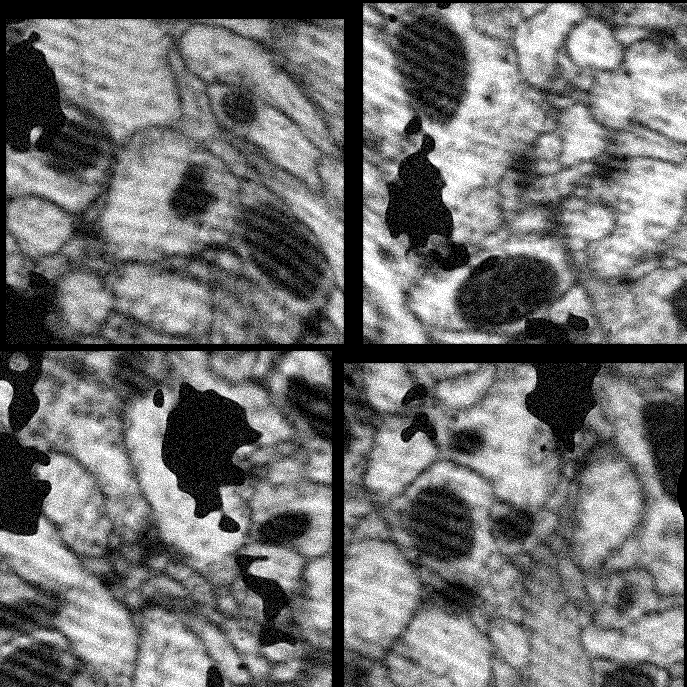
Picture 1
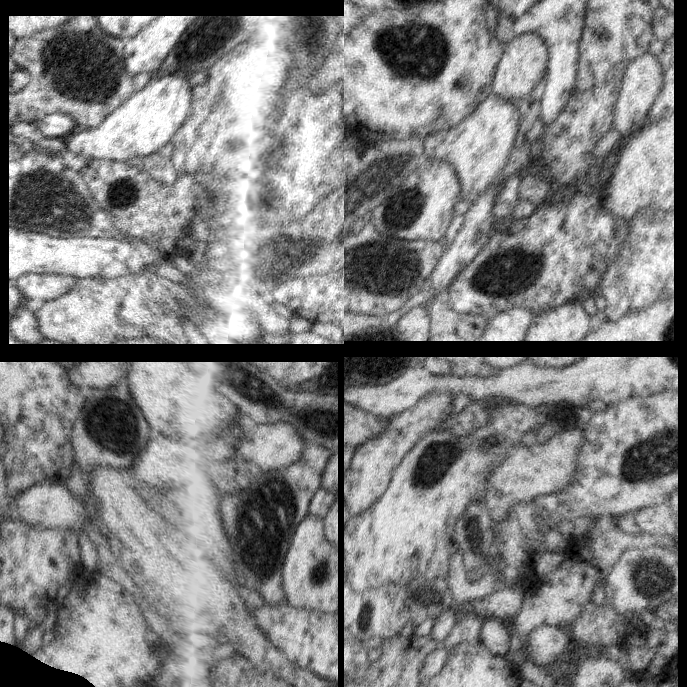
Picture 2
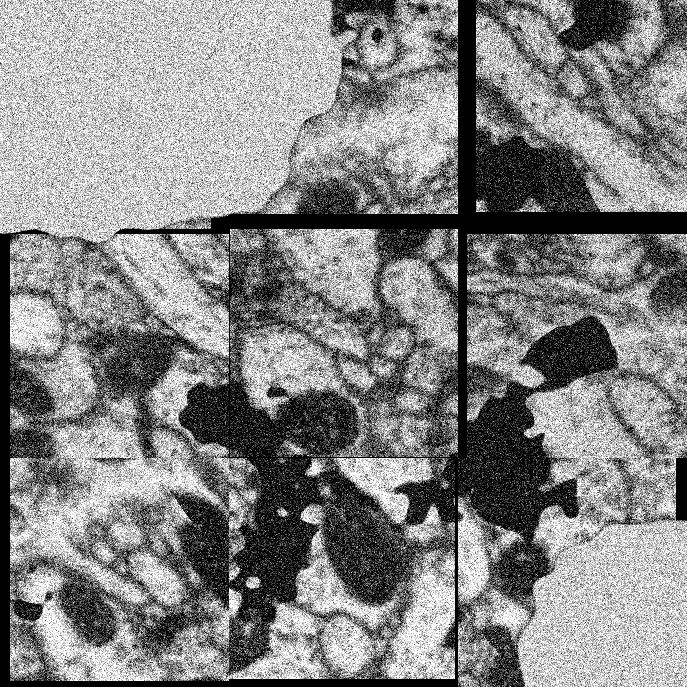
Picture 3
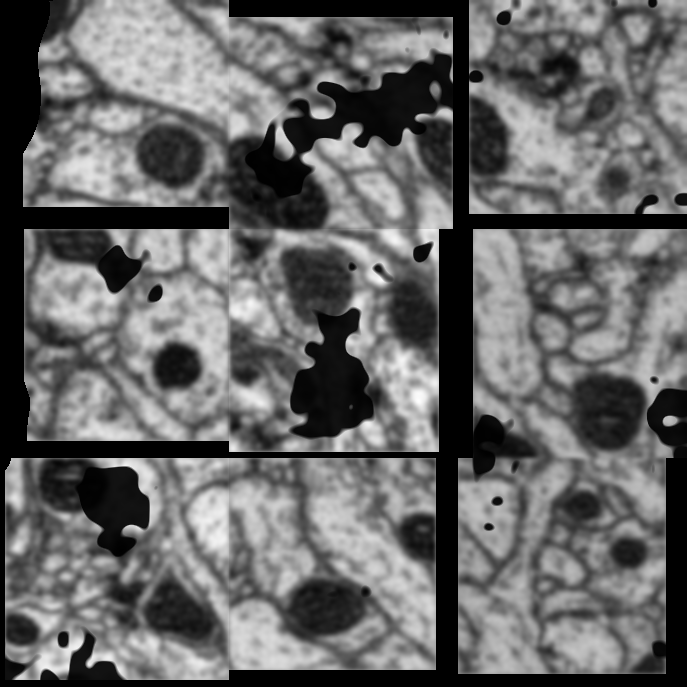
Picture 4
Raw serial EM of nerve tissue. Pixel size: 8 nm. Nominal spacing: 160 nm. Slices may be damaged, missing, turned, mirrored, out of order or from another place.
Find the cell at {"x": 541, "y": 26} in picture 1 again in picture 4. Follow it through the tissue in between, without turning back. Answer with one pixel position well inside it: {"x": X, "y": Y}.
{"x": 592, "y": 62}

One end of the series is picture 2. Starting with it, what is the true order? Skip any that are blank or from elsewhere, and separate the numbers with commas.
2, 4, 3, 1

